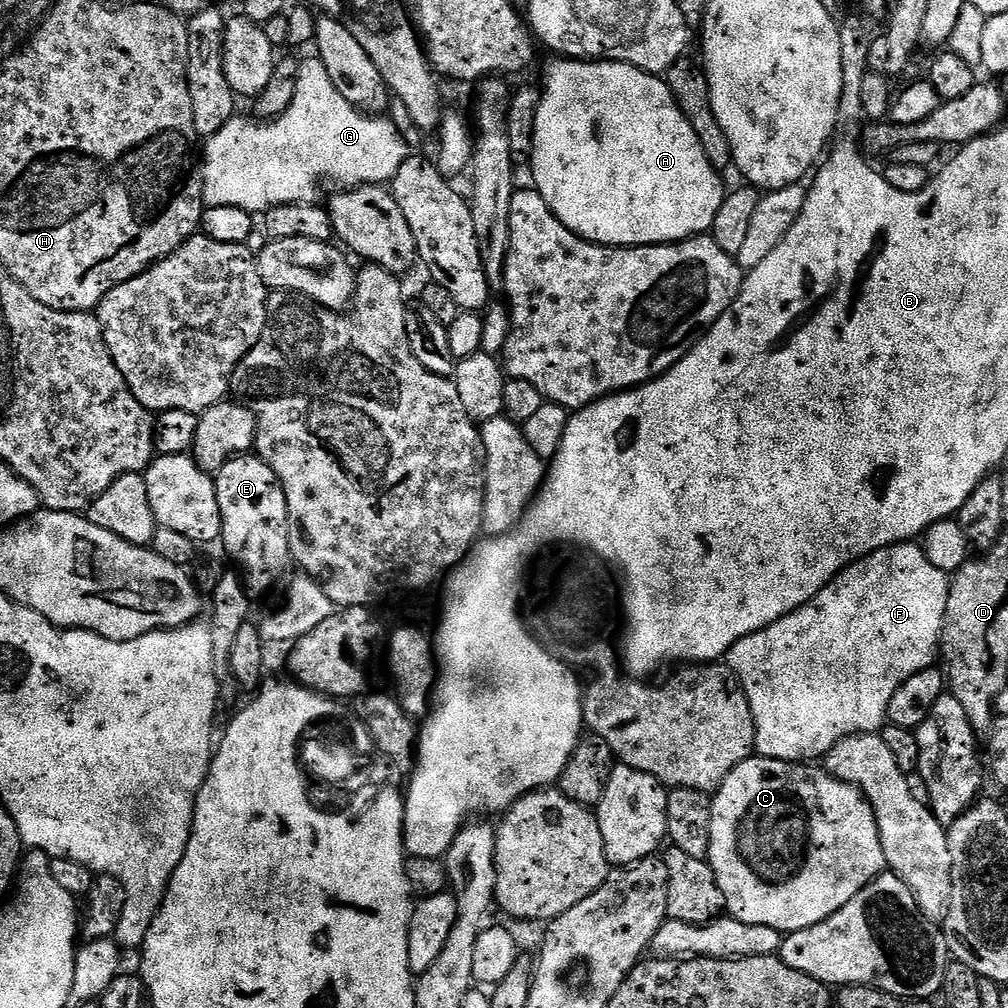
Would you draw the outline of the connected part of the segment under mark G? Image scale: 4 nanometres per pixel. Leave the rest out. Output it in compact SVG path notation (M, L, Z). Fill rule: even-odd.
M311 58L312 60L301 59L299 61L299 72L297 74L297 89L294 90L293 101L290 102L289 108L278 116L276 119L265 119L261 122L256 118L247 120L243 114L233 116L230 122L226 122L226 126L222 126L222 130L218 130L218 134L207 137L206 143L202 148L202 171L204 174L204 203L207 207L214 206L238 206L242 210L253 214L263 214L269 208L276 204L310 204L317 199L316 191L320 188L320 183L324 179L333 180L334 183L340 184L341 189L359 188L365 184L375 184L377 186L387 185L398 174L398 170L402 166L402 162L406 162L410 155L408 149L408 140L400 133L400 128L389 117L384 114L369 114L360 111L350 102L346 102L346 98L342 98L342 94L338 94L338 90L334 90L334 82L330 82L330 74L326 74L326 66L322 66L319 58Z

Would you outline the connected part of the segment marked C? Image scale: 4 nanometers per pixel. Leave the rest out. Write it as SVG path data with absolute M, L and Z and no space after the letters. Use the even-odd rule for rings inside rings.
M753 754L738 766L734 766L734 770L730 770L730 774L720 783L720 787L715 789L712 796L712 817L710 818L710 846L706 859L708 865L712 867L712 873L716 875L716 881L724 895L727 911L736 919L754 925L770 926L781 934L806 930L806 926L814 926L830 918L830 914L842 910L842 906L846 906L846 902L850 902L854 894L858 894L871 880L876 879L885 871L882 838L878 834L878 822L872 809L872 803L855 785L839 780L837 776L832 775L823 767L820 767L821 769L816 767L820 766L812 762L775 760Z

